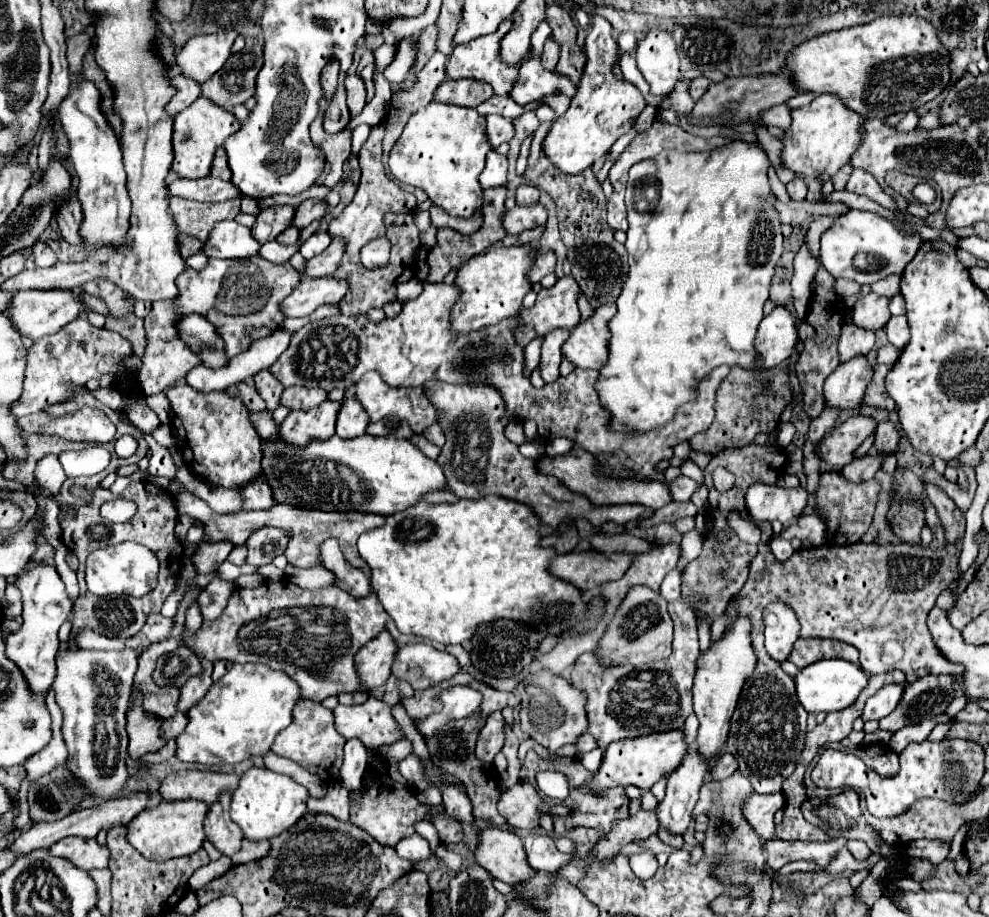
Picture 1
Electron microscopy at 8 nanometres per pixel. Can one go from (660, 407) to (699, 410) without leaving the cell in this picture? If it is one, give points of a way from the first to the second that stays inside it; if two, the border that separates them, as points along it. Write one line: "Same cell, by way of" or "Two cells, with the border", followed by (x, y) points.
Two cells, with the border (649, 433), (651, 430), (656, 430), (670, 424), (674, 417), (677, 416), (678, 409), (683, 404), (690, 404), (697, 400), (697, 392), (701, 383)

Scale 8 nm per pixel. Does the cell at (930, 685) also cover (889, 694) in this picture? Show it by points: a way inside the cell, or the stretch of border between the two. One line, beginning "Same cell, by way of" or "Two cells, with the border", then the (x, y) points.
Two cells, with the border (879, 720), (882, 717), (886, 717), (886, 715), (893, 713), (894, 709), (897, 709), (898, 703), (902, 700), (903, 694), (905, 693), (905, 684)

